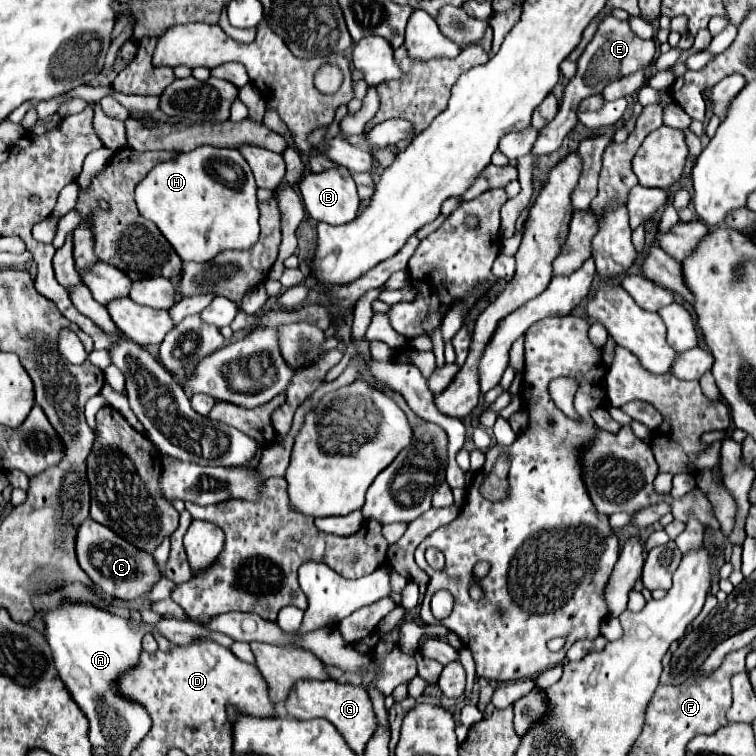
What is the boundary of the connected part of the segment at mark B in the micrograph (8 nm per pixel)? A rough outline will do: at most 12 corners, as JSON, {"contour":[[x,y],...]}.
{"contour":[[345,167],[299,181],[315,221],[343,225],[357,217],[359,197]]}

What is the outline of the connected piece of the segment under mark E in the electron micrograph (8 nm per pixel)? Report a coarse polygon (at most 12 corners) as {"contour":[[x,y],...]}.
{"contour":[[607,15],[577,61],[557,117],[531,149],[559,149],[581,99],[647,67],[655,41]]}

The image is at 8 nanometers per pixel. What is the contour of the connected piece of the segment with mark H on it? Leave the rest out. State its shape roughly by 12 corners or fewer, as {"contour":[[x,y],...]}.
{"contour":[[237,149],[159,163],[135,201],[183,261],[259,239]]}

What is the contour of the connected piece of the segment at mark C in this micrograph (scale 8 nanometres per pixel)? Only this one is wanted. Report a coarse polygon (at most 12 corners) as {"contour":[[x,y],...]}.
{"contour":[[87,517],[81,569],[105,595],[133,601],[161,579],[149,553]]}

